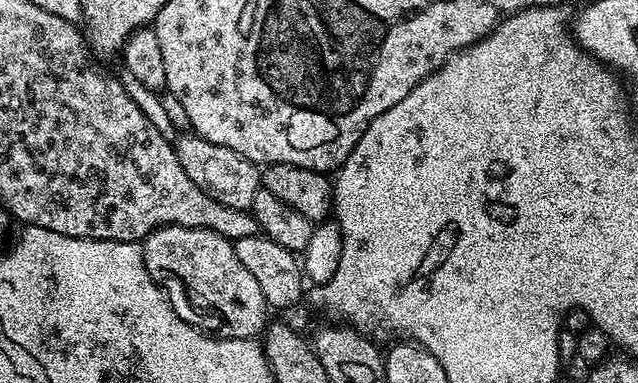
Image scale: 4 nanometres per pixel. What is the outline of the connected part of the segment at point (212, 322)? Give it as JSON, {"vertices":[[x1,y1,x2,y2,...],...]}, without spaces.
{"vertices":[[165,225,146,236,141,247,148,275,166,292,180,319,215,337,254,339,265,330,268,306,264,291,236,259,234,242,216,235,214,229]]}

